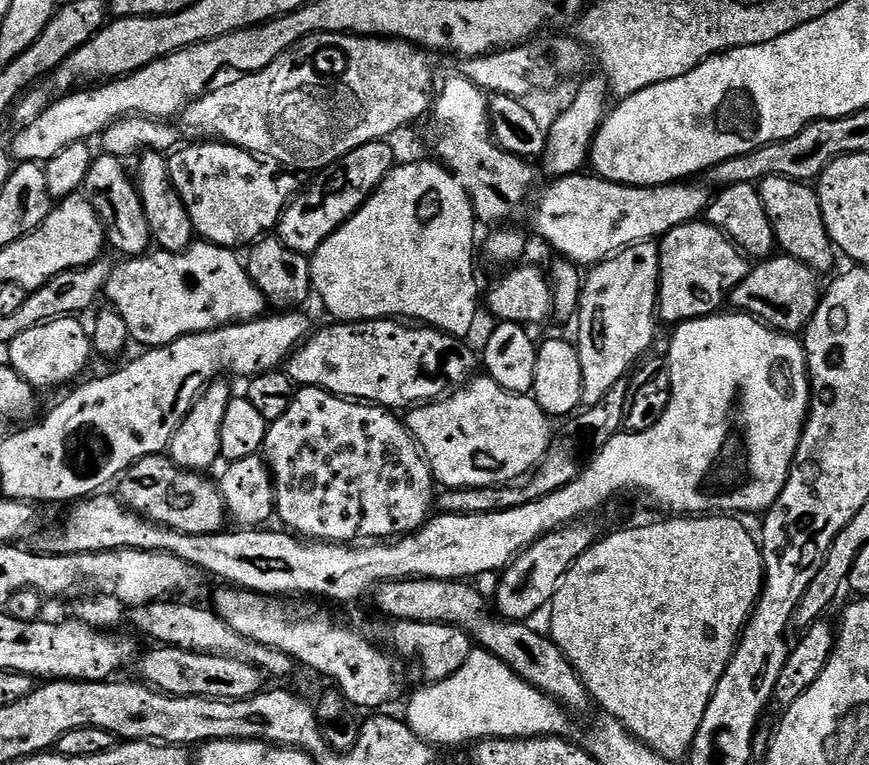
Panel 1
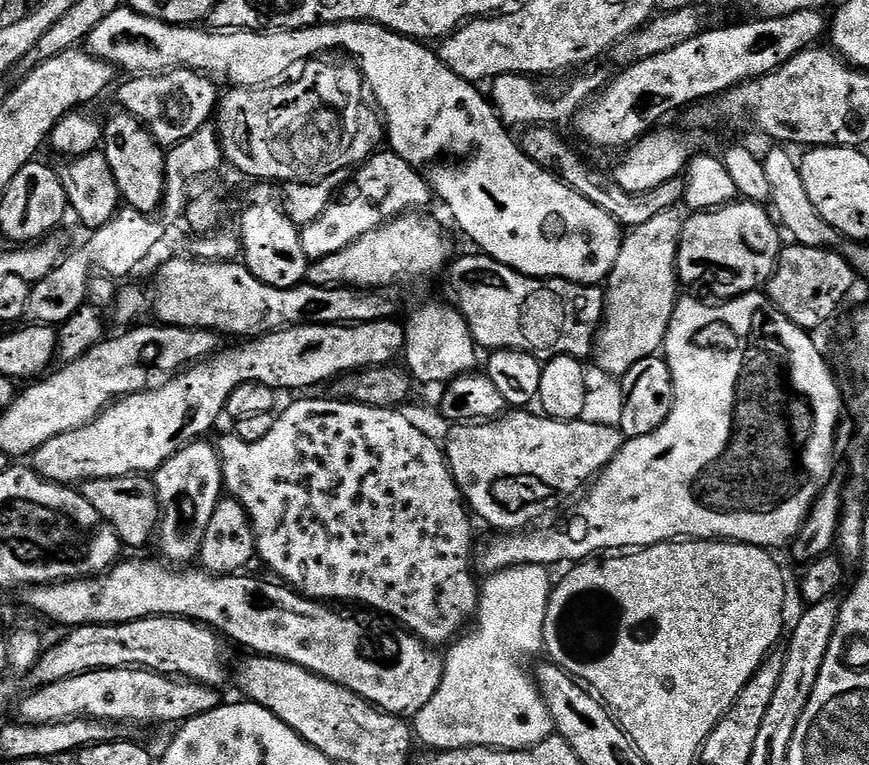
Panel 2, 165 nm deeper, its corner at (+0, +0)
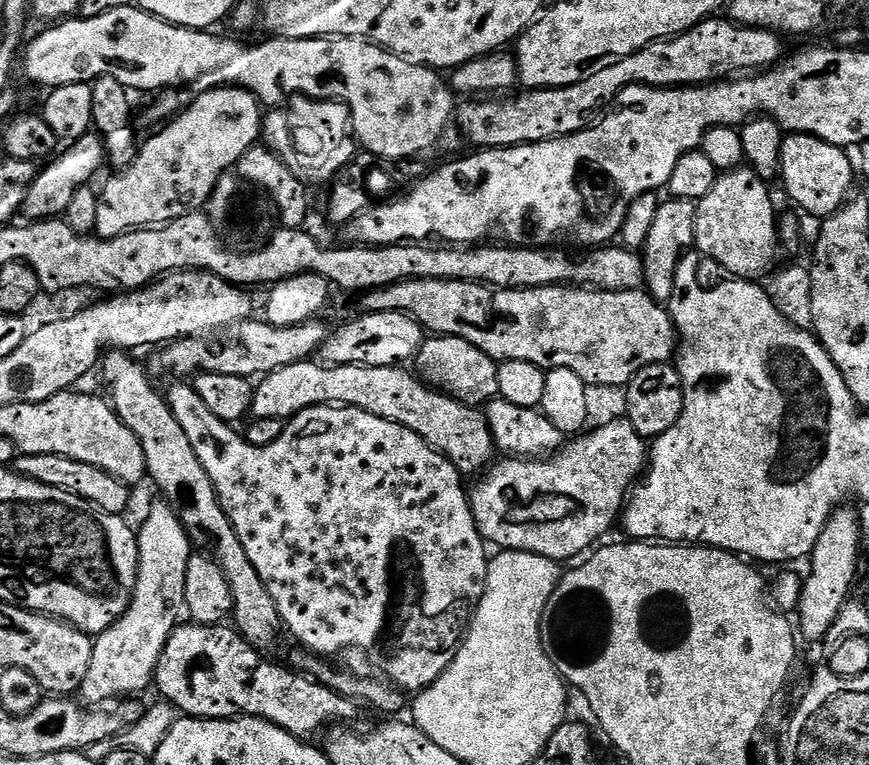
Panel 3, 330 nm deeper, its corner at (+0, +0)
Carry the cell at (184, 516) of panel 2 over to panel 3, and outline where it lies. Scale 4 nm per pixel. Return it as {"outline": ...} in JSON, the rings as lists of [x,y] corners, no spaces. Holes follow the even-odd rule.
{"outline":[[[167,502],[154,505],[144,525],[138,528],[136,541],[140,559],[136,593],[132,595],[126,614],[95,637],[90,670],[86,670],[86,682],[82,682],[79,690],[79,695],[88,702],[136,698],[141,695],[139,692],[151,689],[156,679],[158,658],[162,658],[162,650],[181,623],[185,611],[186,566],[190,566],[194,545],[179,512]]]}

